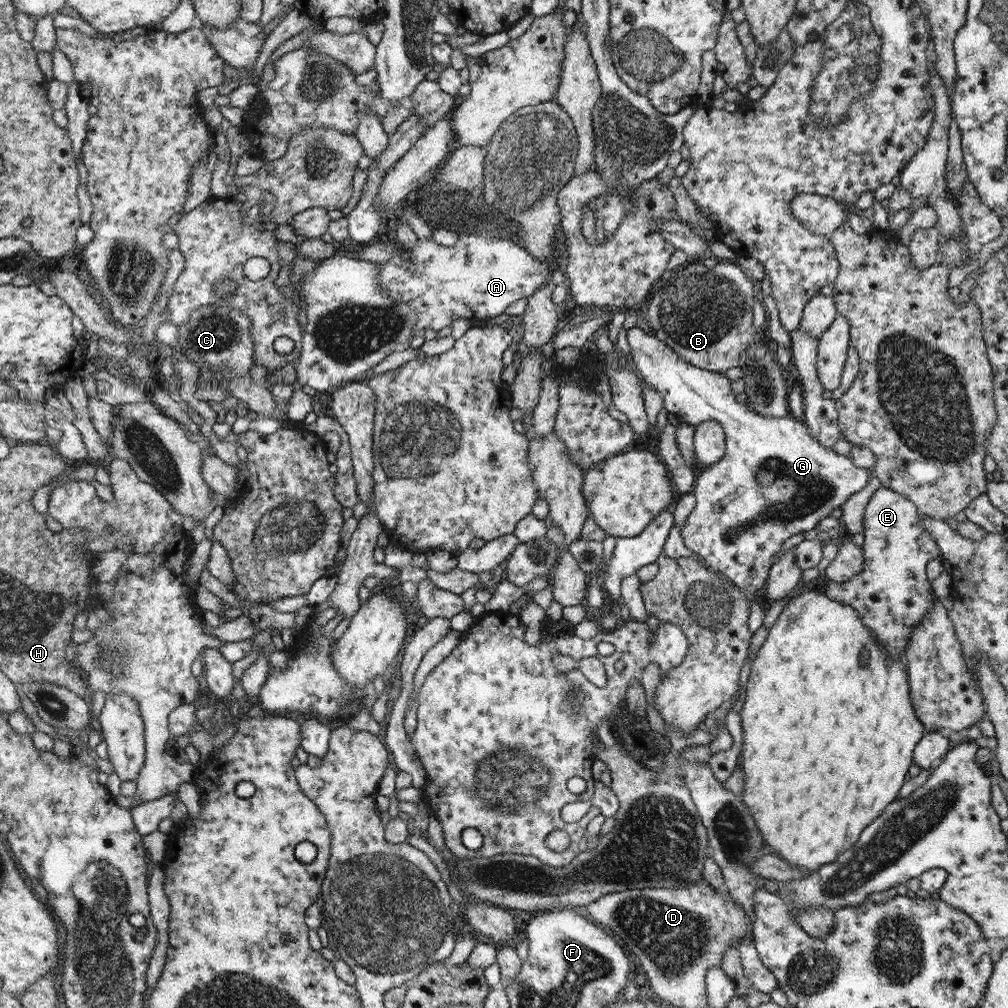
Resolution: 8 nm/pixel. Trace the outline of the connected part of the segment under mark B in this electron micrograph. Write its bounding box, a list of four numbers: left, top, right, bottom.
[645,260,761,373]

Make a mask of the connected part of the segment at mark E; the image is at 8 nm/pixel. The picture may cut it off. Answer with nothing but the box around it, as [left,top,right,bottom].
[825,487,939,659]

